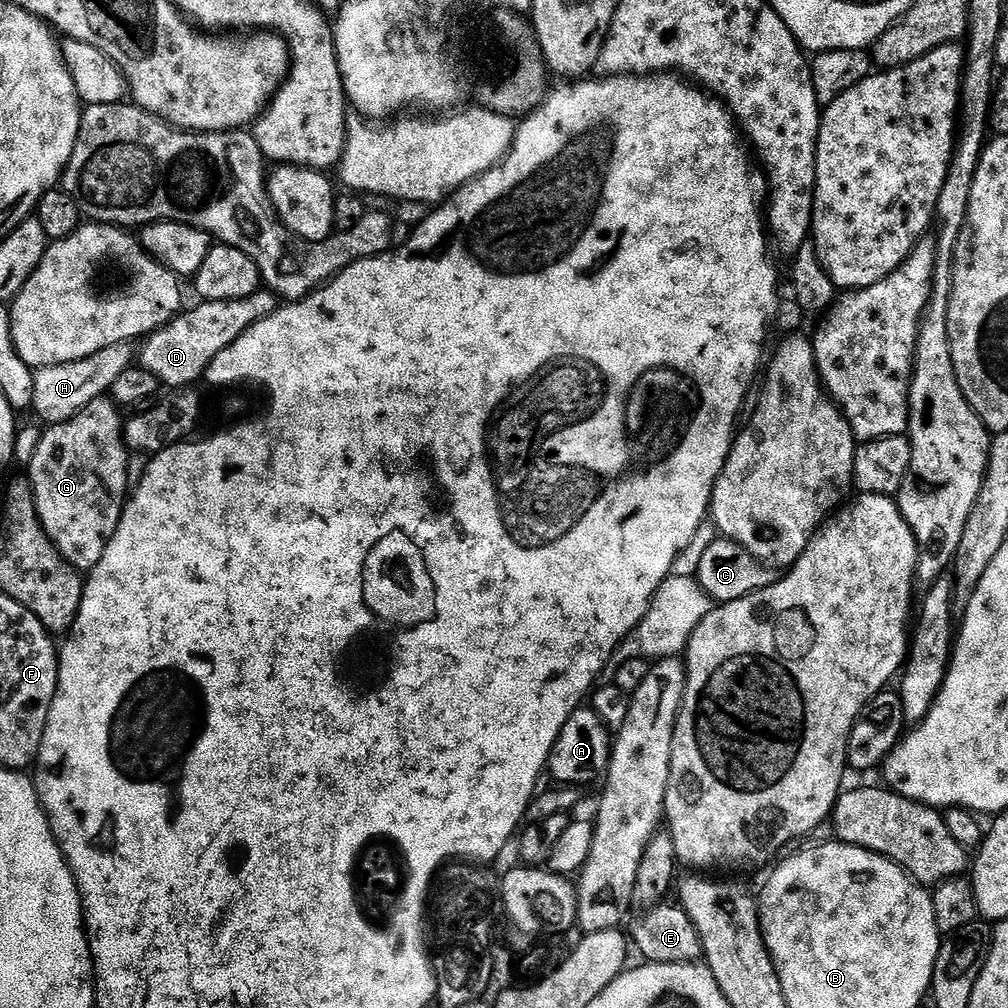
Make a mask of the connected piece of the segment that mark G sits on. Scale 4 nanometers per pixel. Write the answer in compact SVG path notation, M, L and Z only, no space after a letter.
M101 398L90 402L90 406L83 408L73 420L67 420L61 424L53 424L45 427L43 430L44 437L36 444L36 449L32 452L32 476L30 475L30 483L32 493L34 494L34 503L36 503L36 513L42 522L42 526L46 530L46 534L52 540L52 544L60 551L60 555L64 557L67 564L74 565L77 570L90 570L102 558L102 554L106 550L106 546L110 542L110 538L116 532L116 527L120 521L120 516L124 512L124 505L129 499L130 491L127 488L127 466L130 459L130 452L125 447L124 442L124 424L122 417L120 418L121 409L115 400L111 398Z

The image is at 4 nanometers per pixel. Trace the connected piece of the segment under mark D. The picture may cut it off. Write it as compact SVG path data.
M261 290L250 294L250 298L214 302L205 300L197 303L197 308L189 307L175 316L169 324L149 335L144 349L139 349L138 364L145 373L154 375L165 389L177 390L195 385L195 380L205 379L210 362L226 350L238 338L250 330L262 318L274 314L278 307L276 293Z

